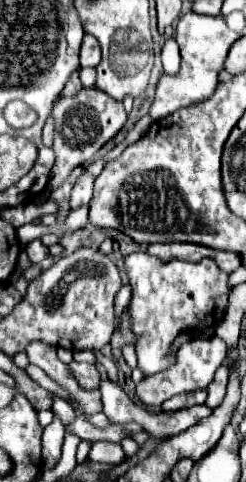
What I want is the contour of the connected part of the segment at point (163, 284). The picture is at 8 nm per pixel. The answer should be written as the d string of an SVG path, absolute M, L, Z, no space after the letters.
M148 253L128 255L126 269L132 285L132 301L128 309L132 315L132 331L138 335L138 369L142 369L144 375L154 375L170 369L170 365L176 361L176 355L170 351L174 339L182 331L192 331L198 325L216 327L222 321L230 293L228 273L222 271L214 259L202 259L198 263L174 259L162 263L158 257Z

